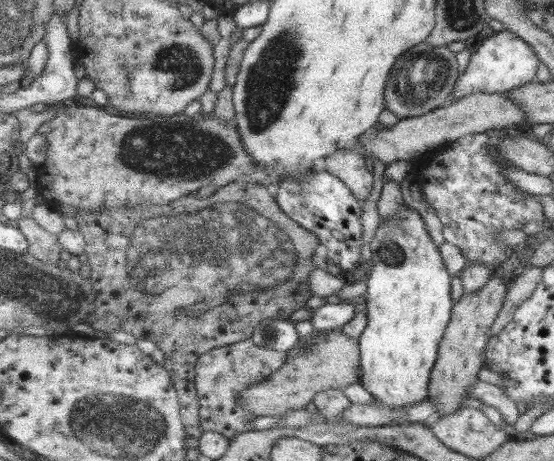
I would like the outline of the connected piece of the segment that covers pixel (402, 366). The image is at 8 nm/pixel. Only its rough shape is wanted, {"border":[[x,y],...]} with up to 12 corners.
{"border":[[403,202],[379,216],[359,338],[375,403],[428,397],[453,307]]}

